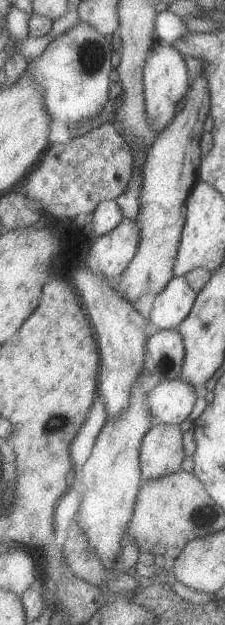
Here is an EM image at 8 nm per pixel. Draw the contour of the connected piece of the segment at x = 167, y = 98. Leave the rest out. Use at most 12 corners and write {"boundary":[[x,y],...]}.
{"boundary":[[158,42],[143,68],[145,112],[159,134],[191,85],[185,57]]}

